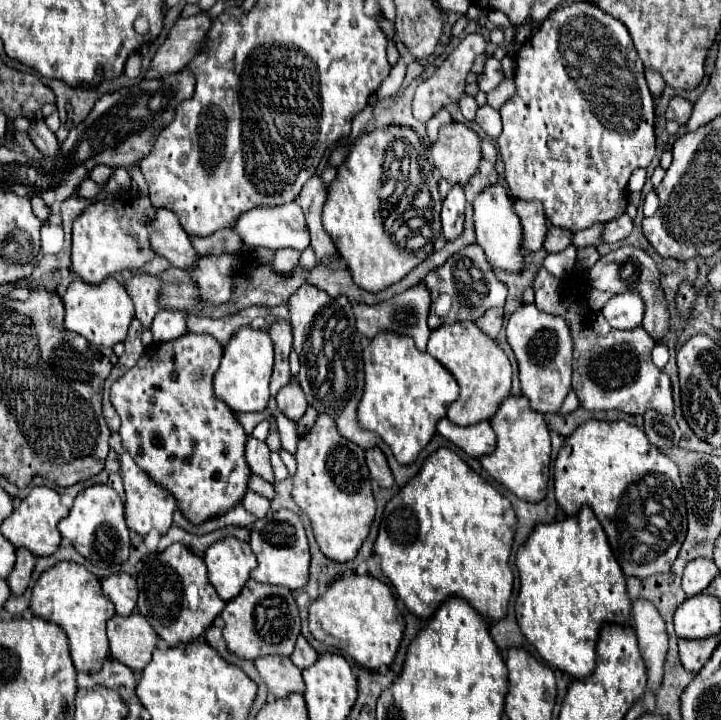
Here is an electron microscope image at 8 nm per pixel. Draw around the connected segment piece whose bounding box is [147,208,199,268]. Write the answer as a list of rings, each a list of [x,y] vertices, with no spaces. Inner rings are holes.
[[[157,208],[155,218],[151,218],[147,226],[153,250],[165,256],[173,266],[185,268],[195,258],[199,258],[191,246],[189,236],[185,234],[185,230],[181,230],[181,224],[171,210]]]

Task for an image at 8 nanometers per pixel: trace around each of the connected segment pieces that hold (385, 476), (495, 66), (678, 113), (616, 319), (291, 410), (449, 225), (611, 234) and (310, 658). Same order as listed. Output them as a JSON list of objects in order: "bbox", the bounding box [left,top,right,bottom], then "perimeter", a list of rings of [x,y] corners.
[{"bbox":[365,448,395,488],"perimeter":[[[369,448],[365,456],[367,456],[367,466],[369,466],[369,472],[371,472],[371,478],[383,488],[393,486],[395,480],[393,480],[393,474],[391,474],[391,468],[387,464],[385,454],[379,448]]]},{"bbox":[479,58,505,92],"perimeter":[[[489,58],[485,62],[485,70],[483,74],[479,76],[479,88],[483,92],[491,92],[493,88],[497,88],[501,84],[501,80],[505,80],[505,72],[503,72],[503,66],[499,60],[495,58]]]},{"bbox":[665,96,693,126],"perimeter":[[[673,96],[673,98],[669,100],[667,110],[665,110],[665,118],[667,118],[667,120],[675,120],[675,122],[679,122],[681,126],[685,126],[685,122],[687,122],[689,116],[691,116],[691,108],[693,108],[693,104],[691,104],[687,98],[683,98],[683,96]]]},{"bbox":[601,294,645,330],"perimeter":[[[617,294],[601,310],[611,328],[623,328],[623,330],[637,328],[641,324],[643,312],[645,308],[639,294]]]},{"bbox":[277,384,307,422],"perimeter":[[[287,384],[277,396],[277,406],[279,410],[293,422],[301,420],[303,414],[305,414],[305,408],[307,408],[307,400],[305,400],[305,394],[299,386],[293,386],[293,384]]]},{"bbox":[441,186,465,240],"perimeter":[[[451,186],[449,194],[443,200],[441,208],[441,224],[443,236],[447,240],[455,240],[463,232],[463,212],[465,212],[465,192],[463,186]]]},{"bbox":[603,214,633,242],"perimeter":[[[623,214],[619,216],[617,220],[611,220],[607,226],[605,226],[605,234],[603,234],[603,242],[621,242],[625,240],[633,230],[633,218],[629,214]]]},{"bbox":[291,634,317,670],"perimeter":[[[303,634],[297,636],[297,642],[295,642],[295,650],[291,654],[291,660],[295,666],[299,666],[301,670],[311,666],[315,660],[317,660],[317,652],[311,648],[311,644],[305,640]]]}]

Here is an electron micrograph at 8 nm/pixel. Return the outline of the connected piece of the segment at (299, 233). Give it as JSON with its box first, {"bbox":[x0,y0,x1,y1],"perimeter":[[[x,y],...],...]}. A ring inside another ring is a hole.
{"bbox":[231,202,309,252],"perimeter":[[[289,202],[285,206],[271,206],[271,208],[253,208],[245,214],[241,214],[241,218],[237,218],[237,222],[231,226],[233,230],[237,230],[241,242],[247,248],[257,248],[257,246],[267,246],[273,250],[279,248],[295,248],[299,252],[303,252],[309,246],[309,230],[305,226],[305,216],[301,206],[297,206],[297,202]]]}

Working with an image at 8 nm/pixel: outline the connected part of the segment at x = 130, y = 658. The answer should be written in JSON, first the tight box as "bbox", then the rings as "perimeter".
{"bbox":[107,612,157,672],"perimeter":[[[139,612],[131,616],[115,614],[107,622],[107,636],[111,658],[135,672],[141,672],[149,664],[153,648],[157,646],[157,632]]]}

